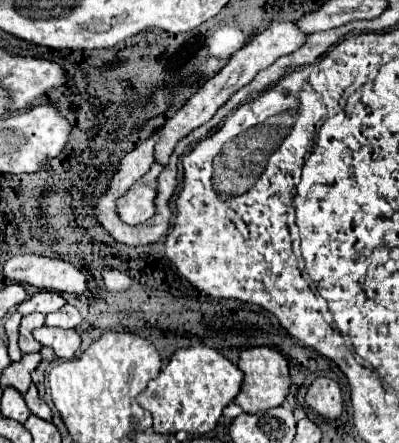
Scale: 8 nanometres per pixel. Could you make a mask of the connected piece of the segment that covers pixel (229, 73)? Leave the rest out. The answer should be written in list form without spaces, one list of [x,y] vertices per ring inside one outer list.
[[[272,22],[262,34],[258,34],[252,42],[248,42],[244,48],[240,48],[238,52],[234,52],[228,60],[228,64],[218,72],[214,74],[210,80],[204,82],[204,86],[198,88],[198,92],[172,116],[168,118],[168,122],[164,124],[162,128],[162,138],[160,142],[156,144],[156,162],[164,164],[166,166],[166,160],[170,160],[172,152],[174,152],[174,146],[178,144],[178,140],[182,140],[184,136],[188,136],[192,130],[196,130],[198,126],[202,126],[204,122],[208,122],[216,110],[234,94],[238,92],[242,86],[246,86],[248,82],[254,80],[254,76],[268,68],[270,64],[274,64],[280,56],[286,56],[286,54],[292,54],[300,44],[304,44],[306,40],[306,34],[302,34],[298,30],[298,26],[294,22]]]

